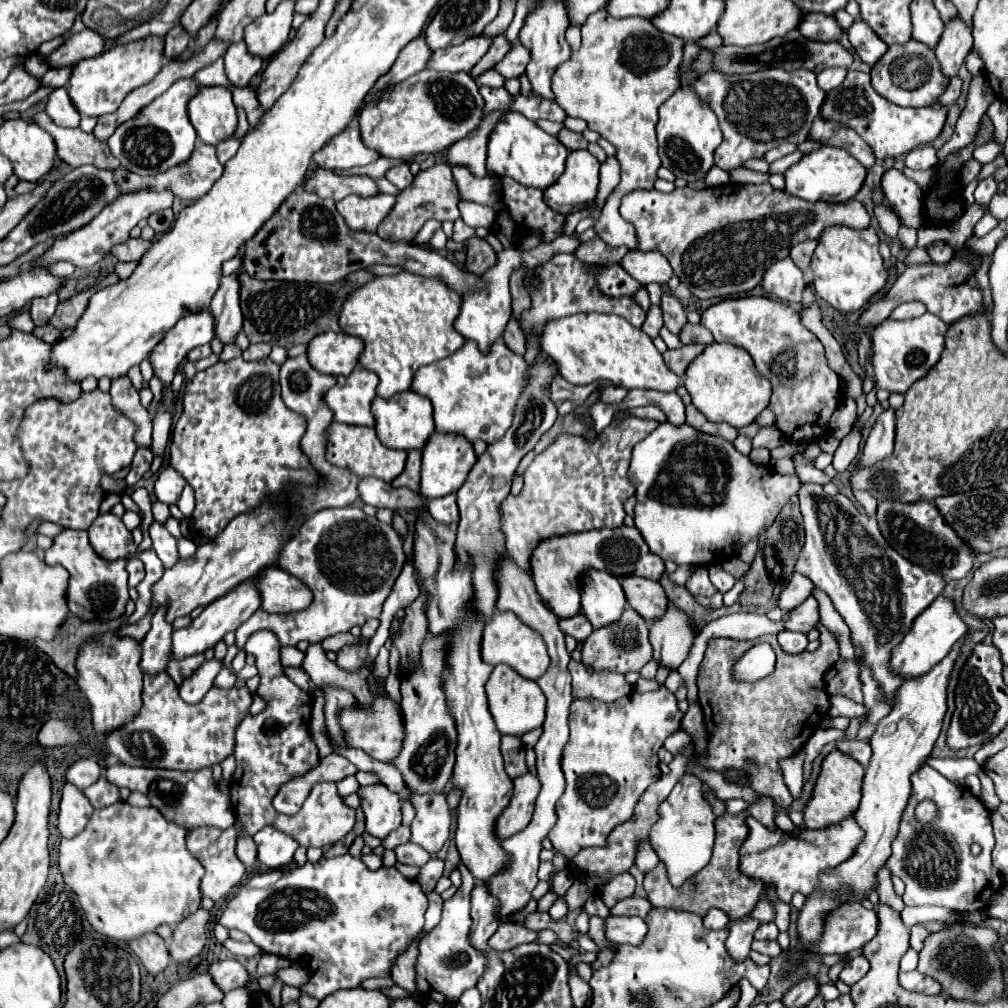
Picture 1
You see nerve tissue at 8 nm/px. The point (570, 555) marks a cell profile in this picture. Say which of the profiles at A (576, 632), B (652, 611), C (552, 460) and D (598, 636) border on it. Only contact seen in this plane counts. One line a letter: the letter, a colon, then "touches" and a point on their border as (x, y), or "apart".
A: touches (569, 617)
B: touches (640, 576)
C: touches (567, 533)
D: apart

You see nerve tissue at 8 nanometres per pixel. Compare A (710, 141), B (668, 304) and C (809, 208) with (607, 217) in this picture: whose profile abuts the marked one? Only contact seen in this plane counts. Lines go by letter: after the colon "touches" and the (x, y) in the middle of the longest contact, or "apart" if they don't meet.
A: touches (657, 122)
B: apart
C: touches (626, 219)

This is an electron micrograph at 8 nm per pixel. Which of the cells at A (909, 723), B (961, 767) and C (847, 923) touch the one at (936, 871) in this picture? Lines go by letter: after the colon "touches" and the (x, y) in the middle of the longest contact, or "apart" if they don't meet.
A: touches (901, 814)
B: touches (943, 775)
C: apart

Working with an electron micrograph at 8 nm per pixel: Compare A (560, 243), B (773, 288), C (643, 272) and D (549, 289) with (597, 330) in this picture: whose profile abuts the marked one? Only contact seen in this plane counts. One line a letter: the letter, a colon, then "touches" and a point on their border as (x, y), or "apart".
A: apart
B: apart
C: apart
D: touches (589, 312)

